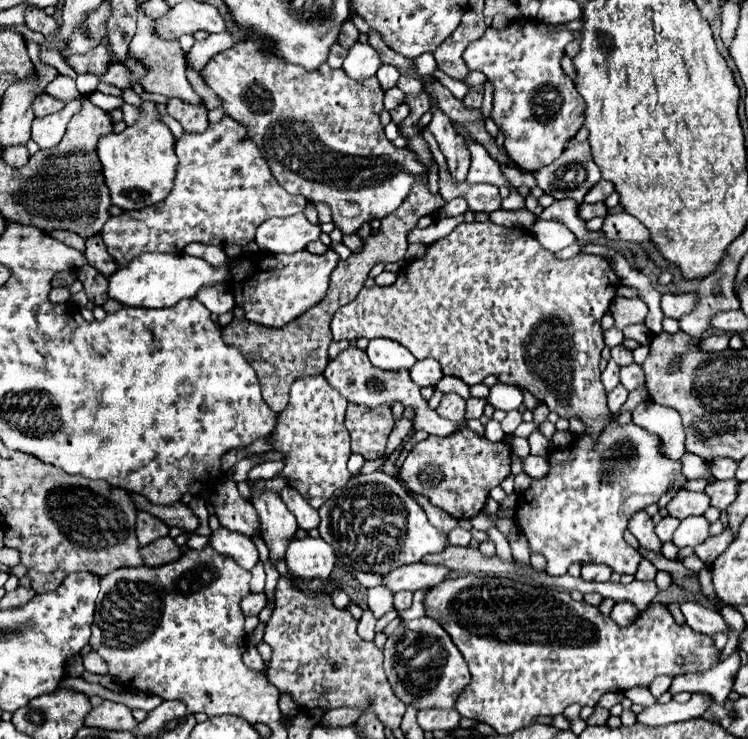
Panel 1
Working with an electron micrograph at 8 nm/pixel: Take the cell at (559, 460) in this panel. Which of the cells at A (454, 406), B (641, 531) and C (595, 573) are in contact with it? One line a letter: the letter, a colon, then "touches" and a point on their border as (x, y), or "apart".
A: apart
B: touches (632, 516)
C: touches (599, 563)

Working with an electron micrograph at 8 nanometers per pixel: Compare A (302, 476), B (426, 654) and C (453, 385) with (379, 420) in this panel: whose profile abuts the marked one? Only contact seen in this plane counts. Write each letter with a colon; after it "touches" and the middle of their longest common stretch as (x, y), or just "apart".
A: touches (347, 429)
B: apart
C: apart

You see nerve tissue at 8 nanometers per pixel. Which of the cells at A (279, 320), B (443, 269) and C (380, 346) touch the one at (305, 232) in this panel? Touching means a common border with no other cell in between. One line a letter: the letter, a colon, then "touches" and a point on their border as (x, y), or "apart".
A: touches (282, 252)
B: apart
C: apart

